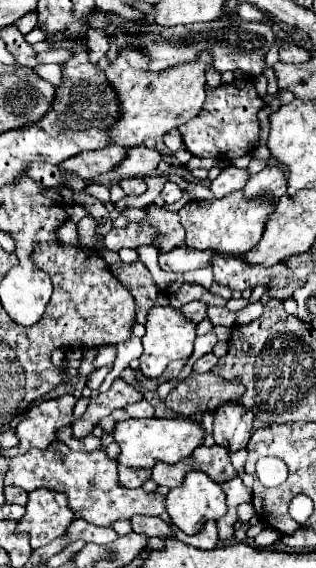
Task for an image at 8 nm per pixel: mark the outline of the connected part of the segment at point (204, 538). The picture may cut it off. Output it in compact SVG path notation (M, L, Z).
M216 521L206 523L206 527L198 535L194 535L194 537L190 537L190 535L186 535L182 531L174 531L174 537L184 541L184 543L188 543L188 545L192 545L192 547L198 547L198 549L214 549L218 545Z

